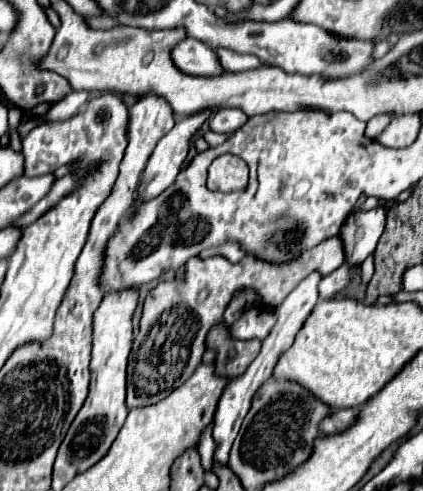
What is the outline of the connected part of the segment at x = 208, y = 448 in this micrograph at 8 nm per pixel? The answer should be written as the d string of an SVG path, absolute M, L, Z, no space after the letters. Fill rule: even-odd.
M212 423L204 427L202 435L200 435L200 441L198 441L198 449L200 449L200 455L202 455L202 463L206 465L204 469L208 471L210 465L212 465L212 457L214 457L214 451L216 451L216 443L212 439Z

